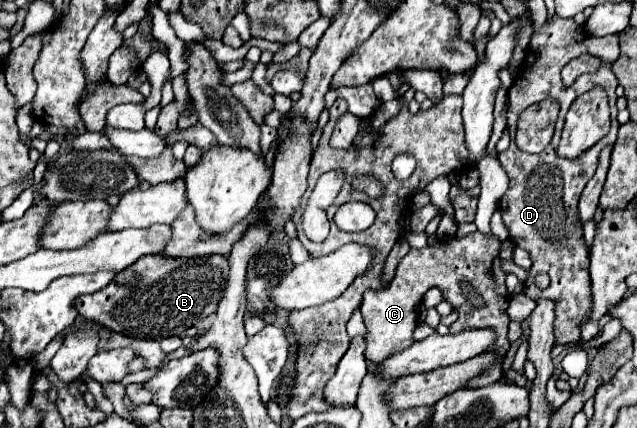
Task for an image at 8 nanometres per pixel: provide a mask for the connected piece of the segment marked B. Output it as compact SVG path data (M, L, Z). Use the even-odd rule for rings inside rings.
M156 254L138 258L128 270L92 294L74 300L76 312L90 322L98 322L118 334L138 340L164 340L180 336L184 330L216 312L228 280L226 256L200 258L160 258Z

